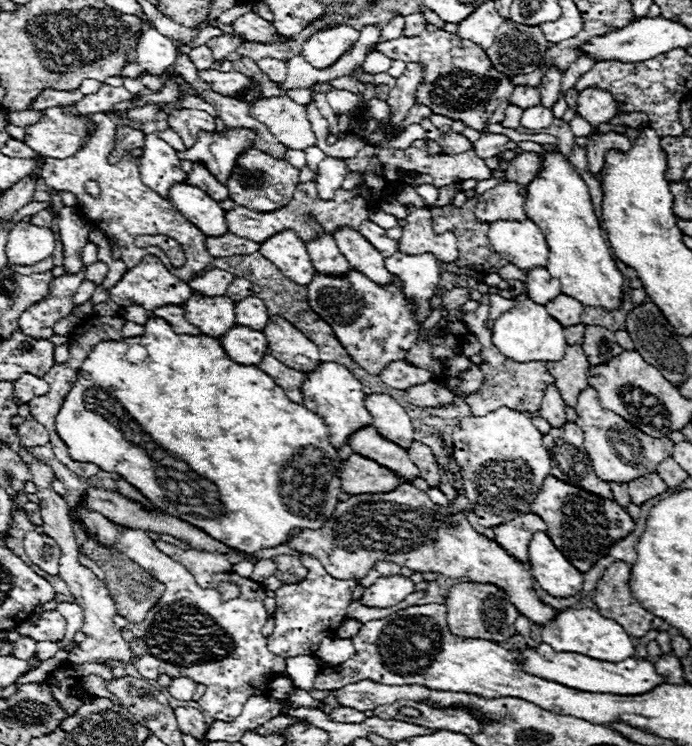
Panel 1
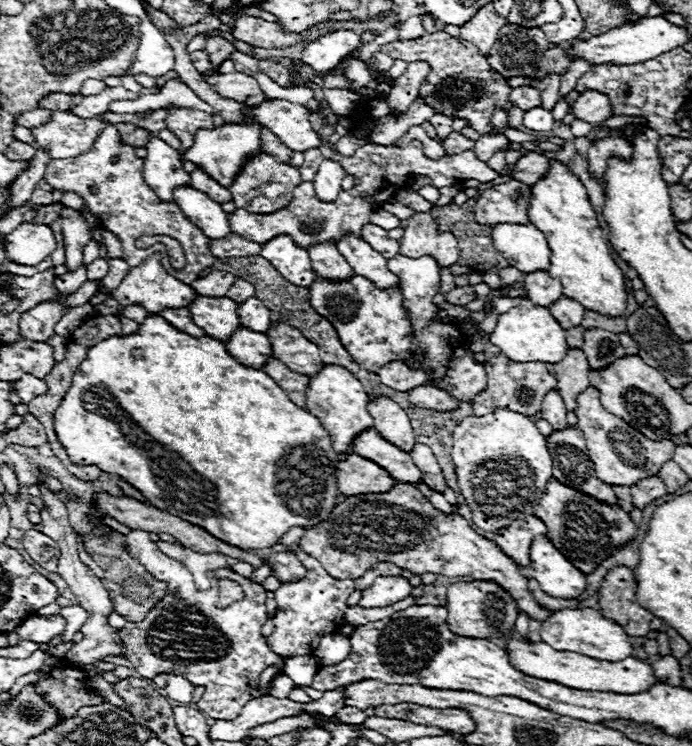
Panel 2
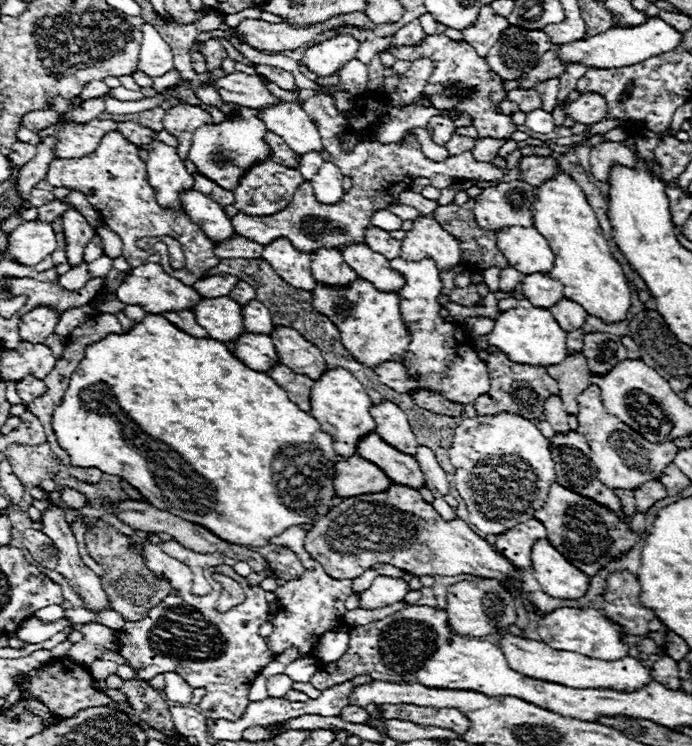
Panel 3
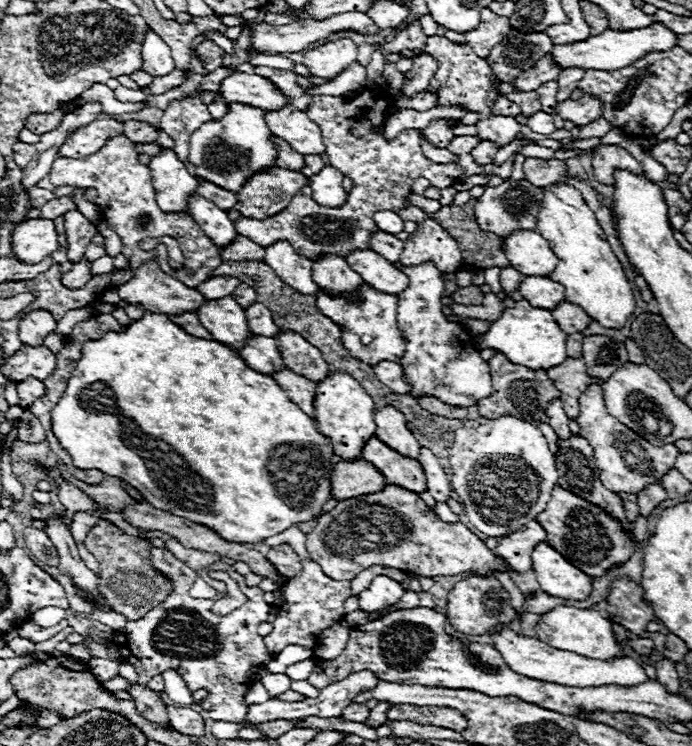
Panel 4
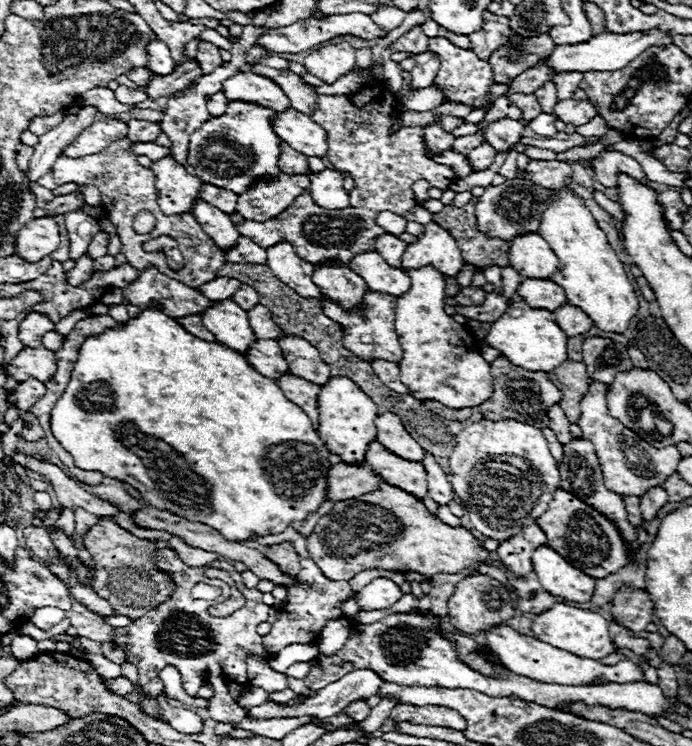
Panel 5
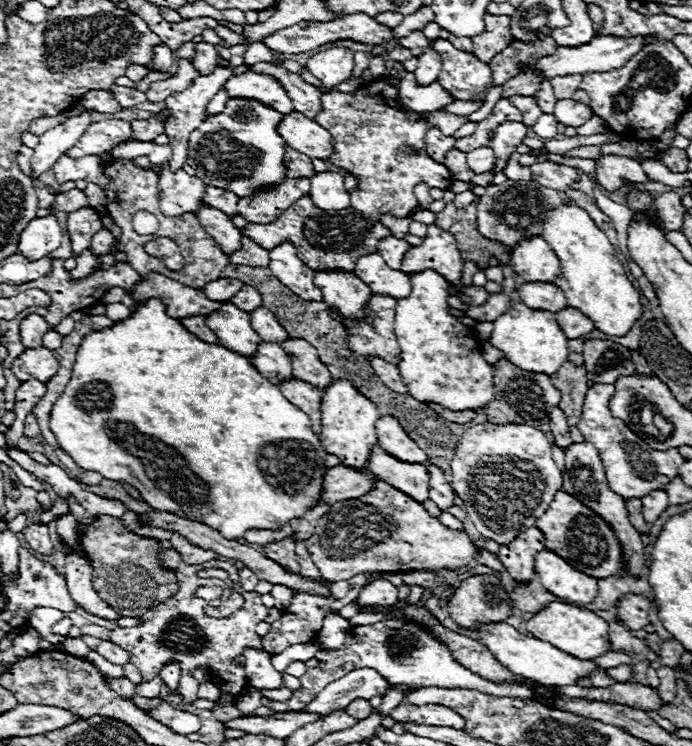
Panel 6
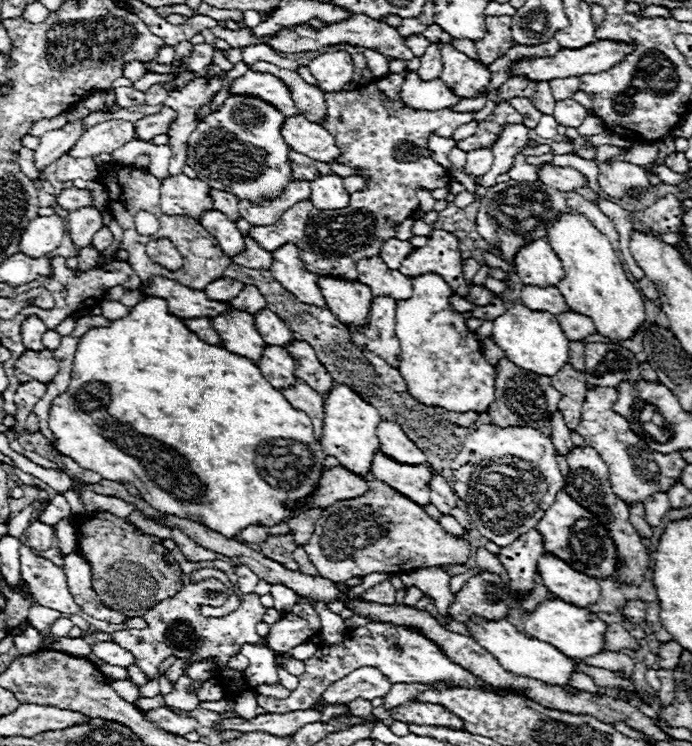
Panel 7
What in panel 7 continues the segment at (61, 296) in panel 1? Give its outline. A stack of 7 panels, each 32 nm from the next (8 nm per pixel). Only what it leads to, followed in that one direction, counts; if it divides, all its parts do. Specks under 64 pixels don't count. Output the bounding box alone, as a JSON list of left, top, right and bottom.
[22,246,104,350]

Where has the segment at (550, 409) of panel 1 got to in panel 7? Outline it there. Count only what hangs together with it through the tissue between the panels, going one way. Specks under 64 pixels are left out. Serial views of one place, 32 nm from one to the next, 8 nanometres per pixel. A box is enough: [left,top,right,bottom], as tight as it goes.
[550,410,574,456]

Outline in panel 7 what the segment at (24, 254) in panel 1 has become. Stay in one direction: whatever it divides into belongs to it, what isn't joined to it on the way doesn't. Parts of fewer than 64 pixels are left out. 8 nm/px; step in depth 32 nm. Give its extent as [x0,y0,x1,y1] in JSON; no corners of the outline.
[20,216,64,258]

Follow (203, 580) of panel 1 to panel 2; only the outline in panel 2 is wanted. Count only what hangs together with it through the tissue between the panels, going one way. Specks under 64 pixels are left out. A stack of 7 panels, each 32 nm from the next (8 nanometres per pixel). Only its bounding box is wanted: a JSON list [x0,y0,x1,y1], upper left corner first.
[156,540,230,590]

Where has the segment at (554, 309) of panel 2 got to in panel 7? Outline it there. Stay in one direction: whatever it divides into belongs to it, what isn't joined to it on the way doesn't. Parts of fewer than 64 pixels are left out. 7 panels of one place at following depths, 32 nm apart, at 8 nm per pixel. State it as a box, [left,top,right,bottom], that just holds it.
[556,310,596,340]

